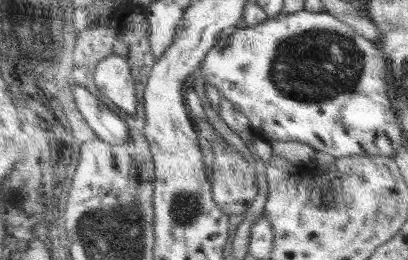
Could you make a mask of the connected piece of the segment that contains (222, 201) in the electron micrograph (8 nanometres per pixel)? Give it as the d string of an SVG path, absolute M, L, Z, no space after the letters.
M219 135L211 142L214 152L212 166L211 195L214 202L228 215L245 213L252 204L258 192L256 181L256 167L239 153L236 147L226 142Z

